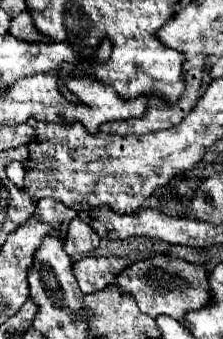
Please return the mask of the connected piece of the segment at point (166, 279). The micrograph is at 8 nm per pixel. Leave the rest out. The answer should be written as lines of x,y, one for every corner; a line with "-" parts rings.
151,255
139,261
133,261
133,265
125,267
115,279
113,285
117,285
125,295
133,297
137,301
137,307
141,313
149,317
157,317
161,313
181,321
181,313
187,313
189,309
197,309
205,305
205,269
197,265
189,265
183,259
169,257
169,255

